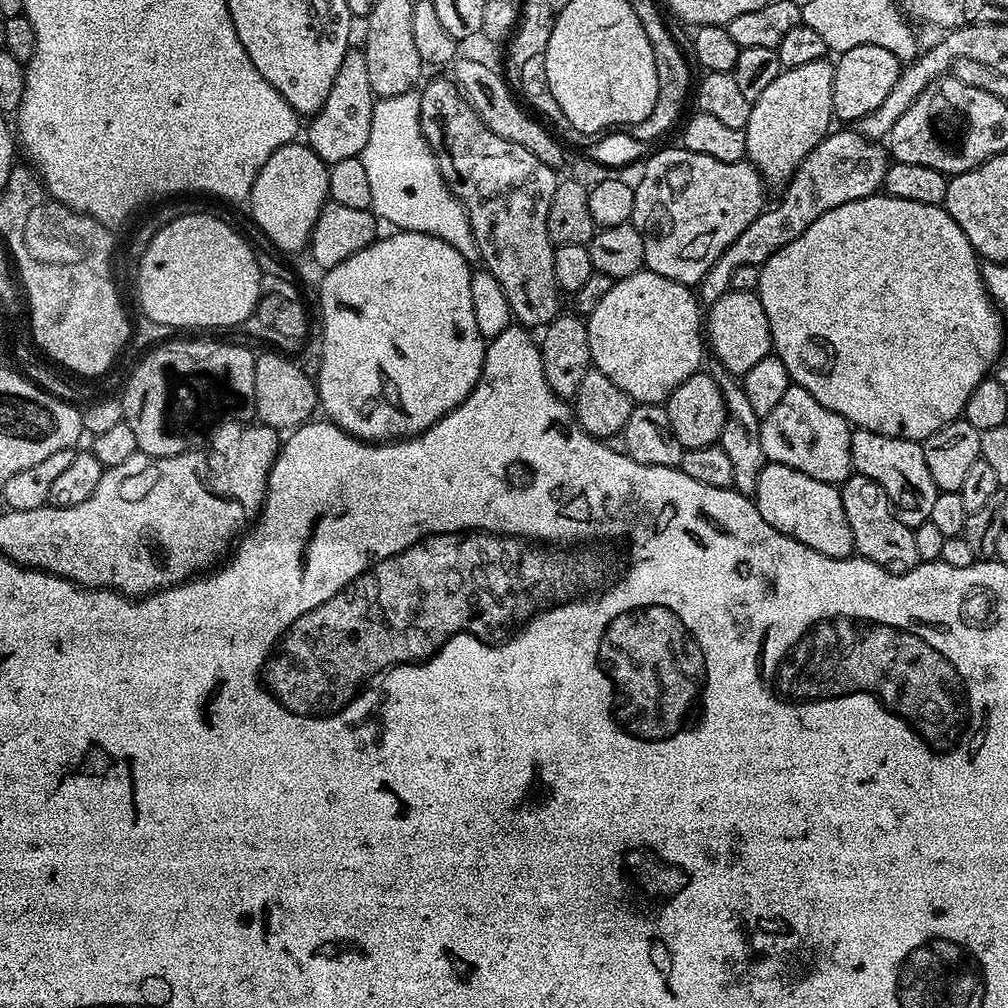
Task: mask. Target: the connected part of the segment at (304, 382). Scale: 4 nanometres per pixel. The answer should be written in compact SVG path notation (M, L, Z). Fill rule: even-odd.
M264 350L256 356L254 366L254 402L259 423L277 430L295 430L313 419L312 411L318 408L318 388L295 359L276 350Z

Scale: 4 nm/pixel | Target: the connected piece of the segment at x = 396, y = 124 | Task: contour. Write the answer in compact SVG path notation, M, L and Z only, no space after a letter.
M415 91L401 96L386 96L373 103L370 138L364 147L362 159L370 182L371 211L381 221L389 220L393 224L391 227L396 230L424 232L428 236L436 236L439 240L444 240L450 246L454 246L464 255L465 260L479 261L480 251L476 249L476 239L468 221L468 212L456 199L451 188L445 184L437 157L432 147L424 140L420 129L420 97Z

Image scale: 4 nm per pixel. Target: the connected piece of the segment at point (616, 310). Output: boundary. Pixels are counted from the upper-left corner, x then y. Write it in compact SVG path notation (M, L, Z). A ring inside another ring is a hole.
M647 270L615 281L610 294L598 302L586 320L595 371L606 374L606 378L610 378L610 382L614 382L614 386L621 388L637 405L667 401L676 387L686 382L686 378L701 371L700 359L704 352L706 356L706 344L702 339L702 308L700 312L699 307L701 305L689 285L662 278Z

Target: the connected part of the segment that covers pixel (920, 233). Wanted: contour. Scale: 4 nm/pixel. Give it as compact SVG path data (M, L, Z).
M887 194L867 196L846 202L818 218L794 242L782 246L760 268L758 295L766 310L775 355L786 366L791 383L805 388L810 395L831 412L837 412L849 425L880 432L883 436L901 436L904 440L923 442L951 420L961 419L974 386L997 367L1004 348L1004 320L984 285L984 273L972 243L962 234L958 222L950 218L947 208L939 204L910 202Z

